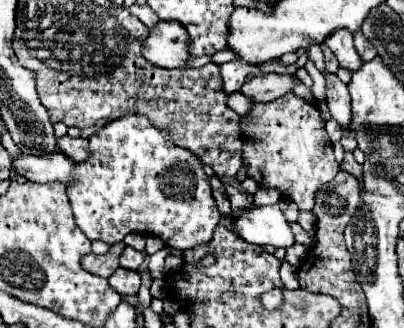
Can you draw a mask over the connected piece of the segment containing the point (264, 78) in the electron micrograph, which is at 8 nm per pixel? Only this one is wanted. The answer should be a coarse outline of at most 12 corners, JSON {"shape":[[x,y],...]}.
{"shape":[[261,73],[239,93],[269,103],[293,89],[297,77]]}

